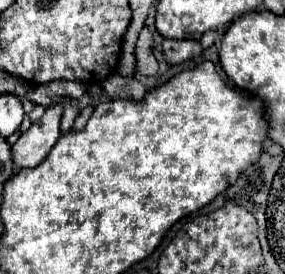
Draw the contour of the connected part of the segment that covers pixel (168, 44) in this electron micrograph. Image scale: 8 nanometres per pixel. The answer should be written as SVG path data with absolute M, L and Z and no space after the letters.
M163 40L163 54L169 66L181 64L197 54L201 54L201 44L195 40Z

